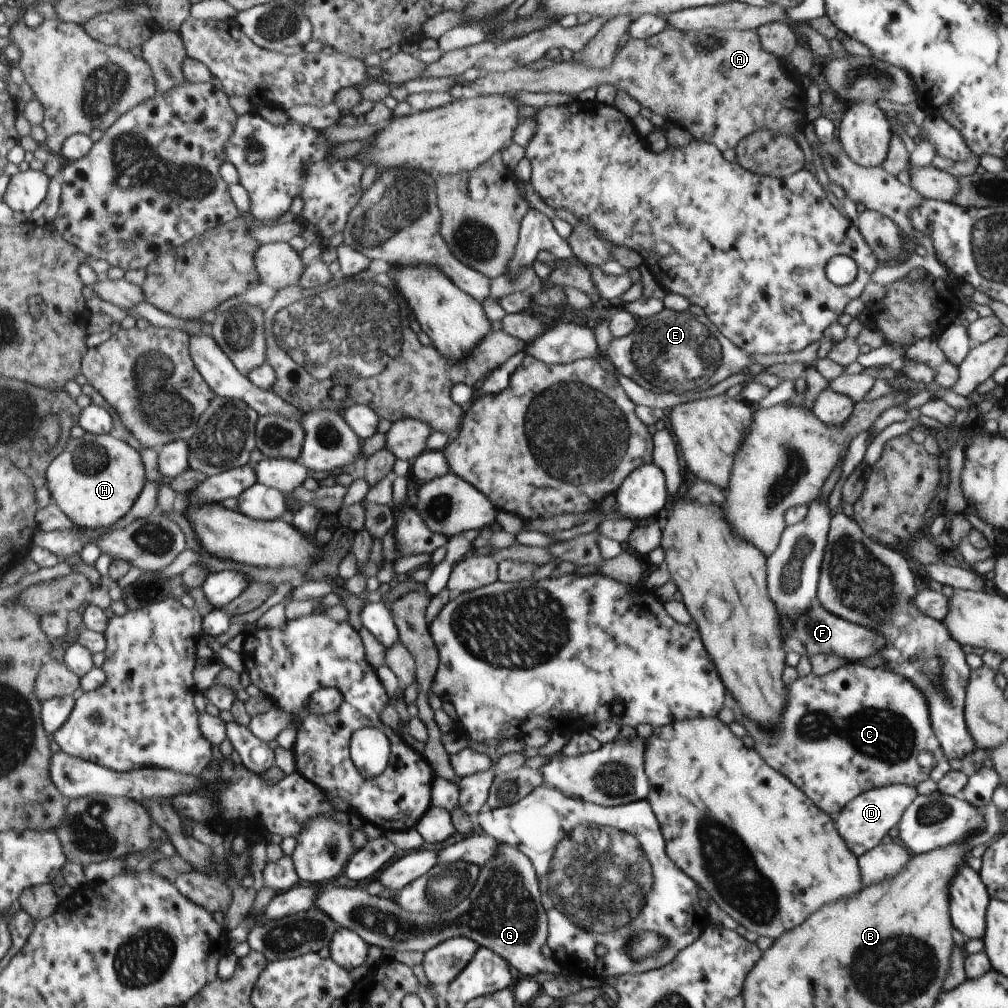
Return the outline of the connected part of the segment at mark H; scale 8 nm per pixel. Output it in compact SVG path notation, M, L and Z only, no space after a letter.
M86 433L72 438L46 472L59 508L82 528L109 529L132 510L147 482L141 454L113 436Z

